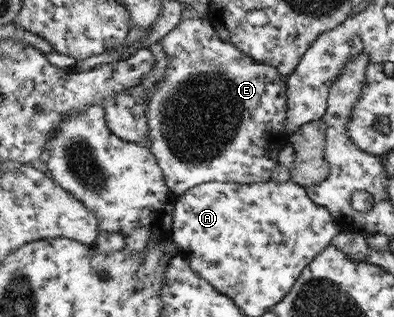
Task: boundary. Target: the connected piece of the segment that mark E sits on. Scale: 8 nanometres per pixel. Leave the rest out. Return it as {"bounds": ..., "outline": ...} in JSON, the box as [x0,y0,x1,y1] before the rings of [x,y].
{"bounds":[146,17,290,196],"outline":[[[205,17],[199,19],[184,19],[179,21],[175,30],[171,31],[162,41],[160,47],[165,48],[172,58],[170,72],[163,82],[159,83],[157,88],[148,98],[146,109],[147,118],[151,125],[149,148],[158,156],[163,170],[165,171],[167,184],[171,190],[178,196],[185,194],[187,190],[205,182],[238,182],[239,184],[251,184],[252,182],[265,182],[270,180],[272,170],[278,165],[280,152],[282,148],[289,144],[290,134],[286,130],[287,112],[288,112],[288,82],[283,77],[278,68],[269,63],[259,63],[251,58],[250,55],[239,50],[233,43],[223,42],[215,32],[214,26]]]}

